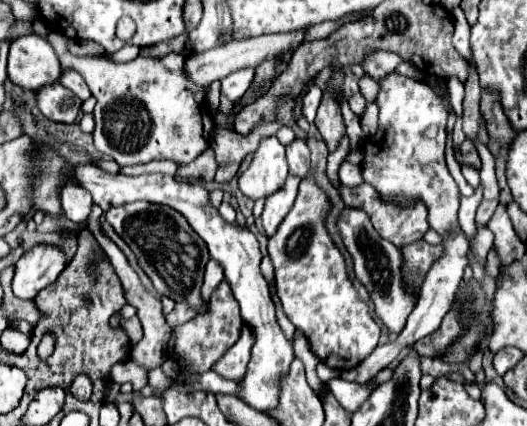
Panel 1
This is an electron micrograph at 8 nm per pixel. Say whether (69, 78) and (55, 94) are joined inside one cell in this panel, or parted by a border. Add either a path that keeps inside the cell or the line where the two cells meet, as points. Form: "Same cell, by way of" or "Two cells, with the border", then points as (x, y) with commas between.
Two cells, with the border (60, 82), (64, 87), (67, 87), (68, 89), (70, 89), (70, 91), (73, 91), (83, 102)

